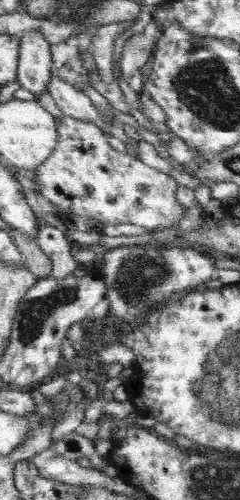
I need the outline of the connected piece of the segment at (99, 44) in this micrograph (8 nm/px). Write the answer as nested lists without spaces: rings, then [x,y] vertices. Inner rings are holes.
[[[133,20],[122,22],[113,22],[105,26],[100,26],[96,34],[92,36],[91,52],[97,68],[101,70],[100,78],[107,84],[113,83],[115,78],[112,76],[111,61],[113,58],[115,40],[118,39],[125,31],[134,26]]]

